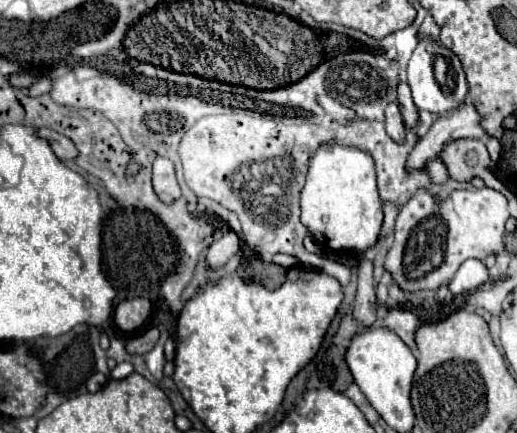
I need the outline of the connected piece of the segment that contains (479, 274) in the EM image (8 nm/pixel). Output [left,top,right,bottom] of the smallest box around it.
[449,258,489,294]

